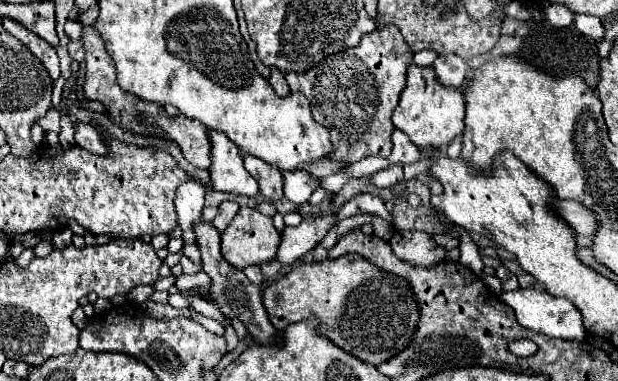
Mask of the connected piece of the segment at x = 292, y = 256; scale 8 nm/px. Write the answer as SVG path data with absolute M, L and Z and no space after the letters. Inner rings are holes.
M335 215L304 219L297 227L285 227L283 229L283 241L275 255L275 261L279 261L283 267L293 265L297 259L301 259L305 253L309 253L315 245L321 243L328 231L337 224Z

